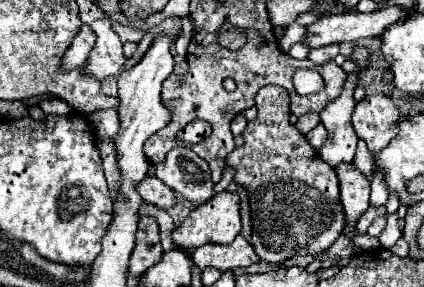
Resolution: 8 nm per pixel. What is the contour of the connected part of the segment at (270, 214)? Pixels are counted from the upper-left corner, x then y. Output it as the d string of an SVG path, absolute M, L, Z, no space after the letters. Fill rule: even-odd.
M260 88L256 96L258 116L256 120L248 122L242 134L244 146L234 148L234 152L226 156L226 166L236 170L234 182L248 190L248 202L252 212L252 246L256 254L270 264L280 264L294 256L320 254L322 250L332 246L332 242L340 236L344 228L344 208L340 208L340 184L336 180L336 172L330 166L328 180L328 164L320 160L318 152L308 144L304 134L300 134L298 128L290 124L288 102L288 92L284 88Z

